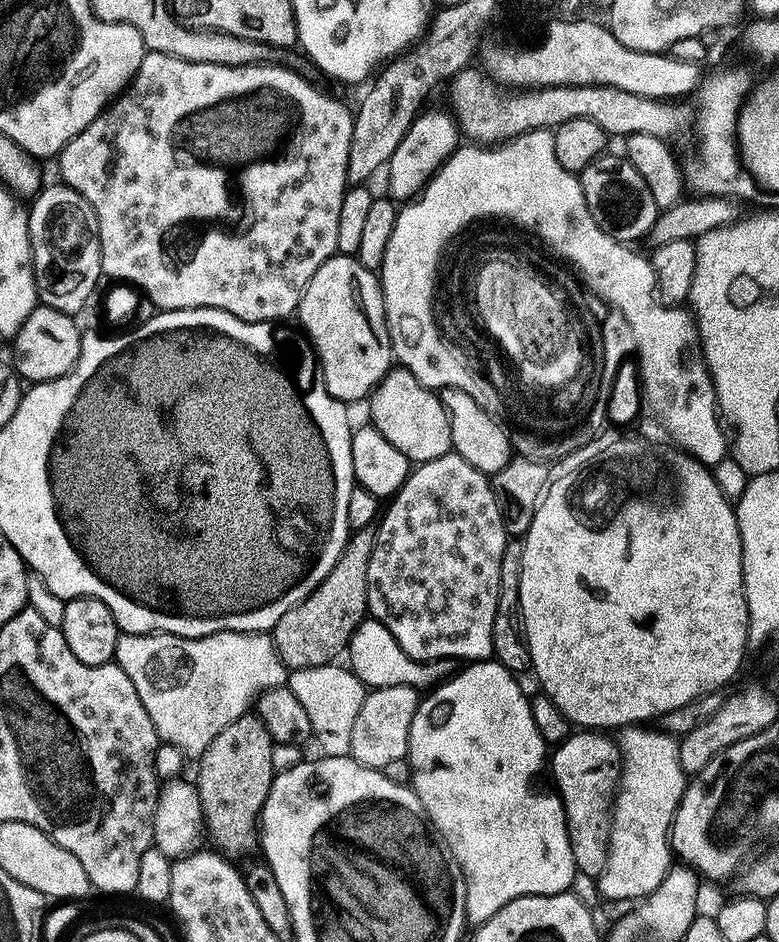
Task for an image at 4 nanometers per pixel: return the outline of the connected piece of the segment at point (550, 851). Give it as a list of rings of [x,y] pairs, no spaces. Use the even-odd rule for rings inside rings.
[[[476,662],[465,668],[468,669],[466,669],[461,676],[459,676],[459,674],[453,675],[447,682],[441,683],[439,685],[441,688],[438,689],[437,692],[429,698],[429,700],[428,697],[421,699],[420,707],[416,709],[416,716],[412,720],[412,729],[410,730],[410,738],[408,739],[408,756],[410,757],[410,760],[413,760],[413,762],[416,763],[416,773],[413,774],[412,780],[410,779],[411,787],[414,789],[416,797],[418,797],[422,802],[424,809],[428,811],[428,817],[431,818],[432,825],[434,825],[436,831],[444,837],[445,842],[448,843],[448,847],[452,849],[452,857],[454,857],[458,862],[460,872],[464,875],[464,881],[466,882],[466,910],[468,911],[468,915],[466,917],[467,923],[472,926],[479,926],[487,922],[490,918],[494,918],[494,914],[498,914],[510,902],[514,902],[523,896],[557,896],[558,894],[569,891],[569,889],[573,887],[571,884],[574,883],[575,880],[578,880],[578,869],[576,867],[576,859],[574,858],[574,850],[572,849],[572,831],[568,828],[568,814],[564,809],[563,800],[560,799],[559,795],[553,794],[551,791],[549,791],[550,793],[536,792],[536,783],[539,782],[540,775],[543,774],[544,768],[546,772],[546,769],[550,764],[550,748],[548,752],[549,741],[546,739],[546,736],[546,741],[544,741],[544,736],[540,733],[539,726],[536,725],[536,716],[532,713],[532,708],[528,705],[528,700],[524,697],[524,692],[520,689],[519,682],[516,681],[519,679],[517,679],[513,673],[505,670],[501,664],[495,662]]]

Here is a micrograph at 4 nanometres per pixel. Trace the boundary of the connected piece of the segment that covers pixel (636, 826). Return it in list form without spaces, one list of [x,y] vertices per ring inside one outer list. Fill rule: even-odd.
[[[633,726],[623,729],[618,736],[622,755],[622,779],[612,818],[612,850],[606,870],[598,877],[601,894],[612,902],[644,901],[662,886],[668,872],[674,867],[672,832],[676,823],[676,811],[684,801],[686,773],[684,764],[680,761],[677,737],[670,736],[663,730],[647,732],[648,730],[644,726]]]

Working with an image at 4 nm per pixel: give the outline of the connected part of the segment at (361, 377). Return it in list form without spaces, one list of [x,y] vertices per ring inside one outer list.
[[[337,254],[320,267],[310,282],[300,303],[298,320],[308,331],[311,347],[318,357],[318,368],[322,373],[328,393],[345,406],[353,406],[359,400],[367,401],[377,386],[394,368],[392,335],[388,333],[388,315],[384,301],[384,285],[377,273],[360,264],[355,255]]]

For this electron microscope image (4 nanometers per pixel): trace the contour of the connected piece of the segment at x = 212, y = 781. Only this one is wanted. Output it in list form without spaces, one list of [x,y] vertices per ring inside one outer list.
[[[249,714],[243,716],[238,722],[234,722],[234,726],[226,729],[202,757],[204,765],[200,768],[198,791],[204,807],[206,832],[211,843],[213,840],[217,844],[215,847],[225,857],[248,856],[255,848],[257,851],[261,847],[264,807],[272,789],[272,781],[278,775],[278,767],[276,768],[275,762],[272,761],[272,748],[274,749],[272,735],[266,730],[264,723],[260,721],[259,715]]]

